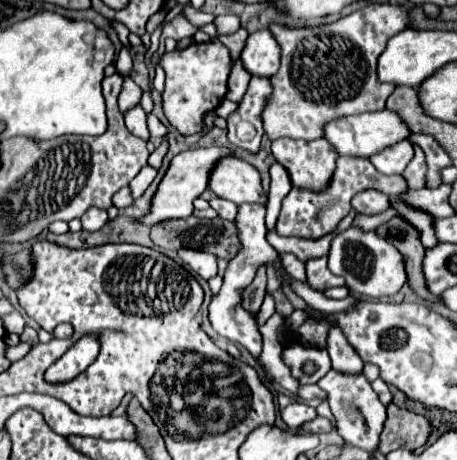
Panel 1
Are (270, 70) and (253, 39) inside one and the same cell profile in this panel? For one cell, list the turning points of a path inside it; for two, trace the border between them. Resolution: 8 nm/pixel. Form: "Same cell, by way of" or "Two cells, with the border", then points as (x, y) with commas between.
Same cell, by way of (266, 66), (270, 53)

